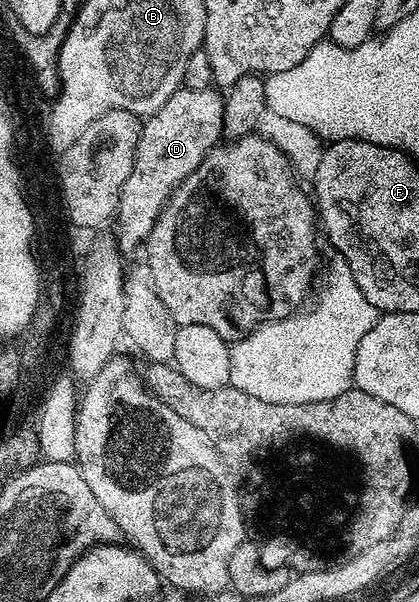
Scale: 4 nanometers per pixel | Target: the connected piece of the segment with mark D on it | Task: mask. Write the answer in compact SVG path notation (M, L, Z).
M179 89L140 127L136 159L126 184L120 189L120 209L114 215L120 225L120 242L124 246L147 243L154 224L160 219L164 205L172 193L202 164L206 155L221 141L225 95L219 89Z

